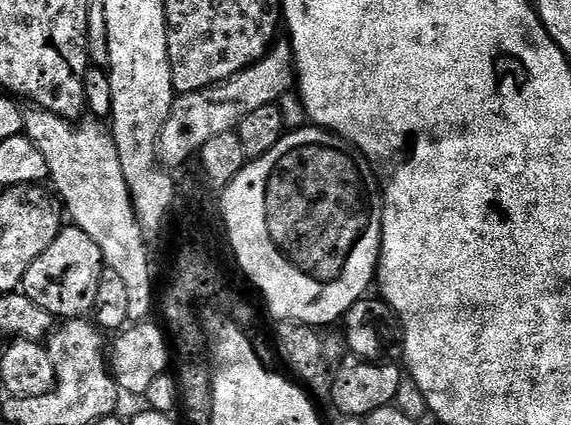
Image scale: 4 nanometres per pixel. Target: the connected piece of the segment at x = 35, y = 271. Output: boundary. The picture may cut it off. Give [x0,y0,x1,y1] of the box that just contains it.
[20,227,103,319]

